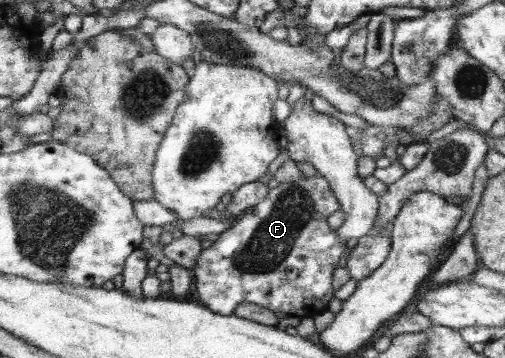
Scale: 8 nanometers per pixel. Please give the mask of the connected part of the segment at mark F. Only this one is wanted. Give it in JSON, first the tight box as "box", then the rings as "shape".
{"box":[191,172,347,318],"shape":[[[319,172],[315,173],[315,176],[304,175],[293,184],[281,184],[277,188],[271,188],[262,202],[249,207],[241,216],[233,219],[233,225],[221,233],[219,238],[209,248],[203,249],[201,255],[196,259],[197,263],[191,270],[195,272],[195,292],[197,292],[199,302],[209,310],[215,312],[215,314],[222,314],[223,316],[233,315],[235,308],[243,302],[251,302],[274,313],[286,312],[288,315],[300,316],[301,318],[315,317],[317,314],[323,314],[323,312],[328,310],[329,301],[334,297],[335,290],[332,286],[333,272],[344,263],[342,255],[344,255],[345,248],[347,247],[347,244],[341,240],[341,236],[336,233],[336,230],[327,224],[329,215],[340,208],[341,205],[339,205],[337,198],[334,196],[329,182]]]}

